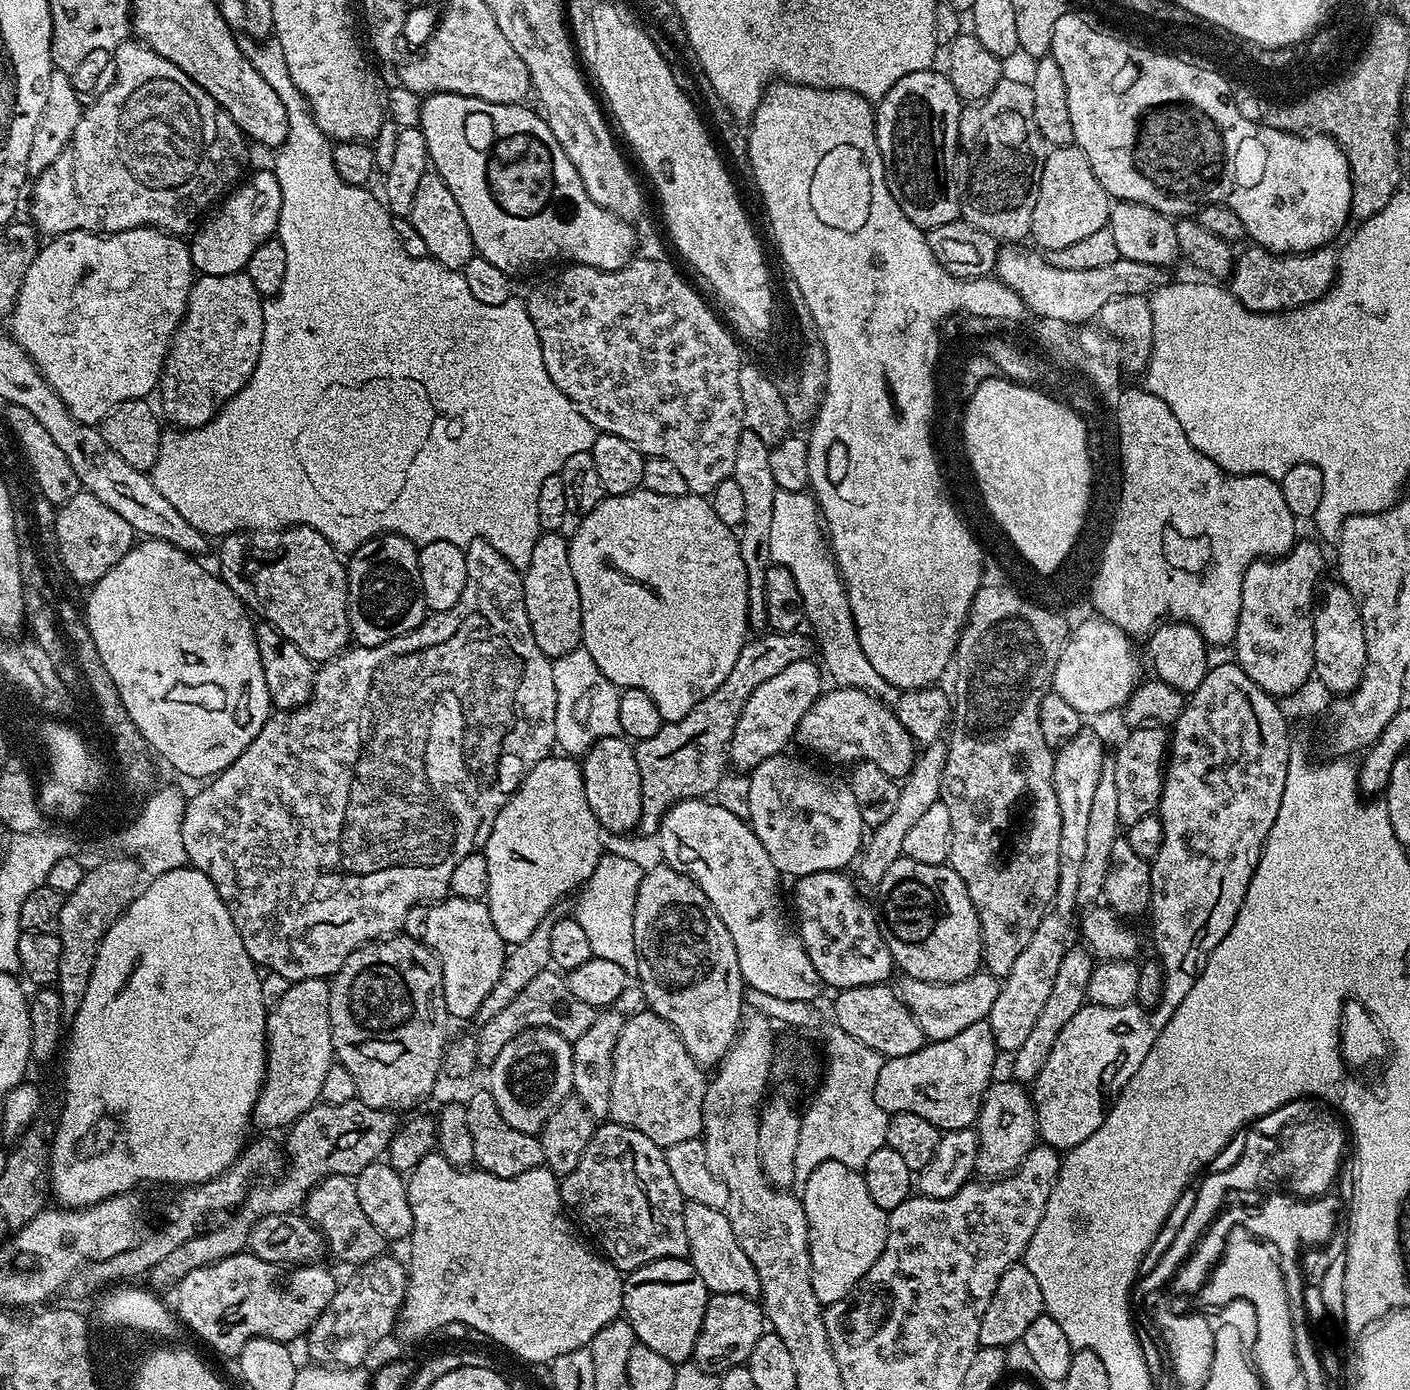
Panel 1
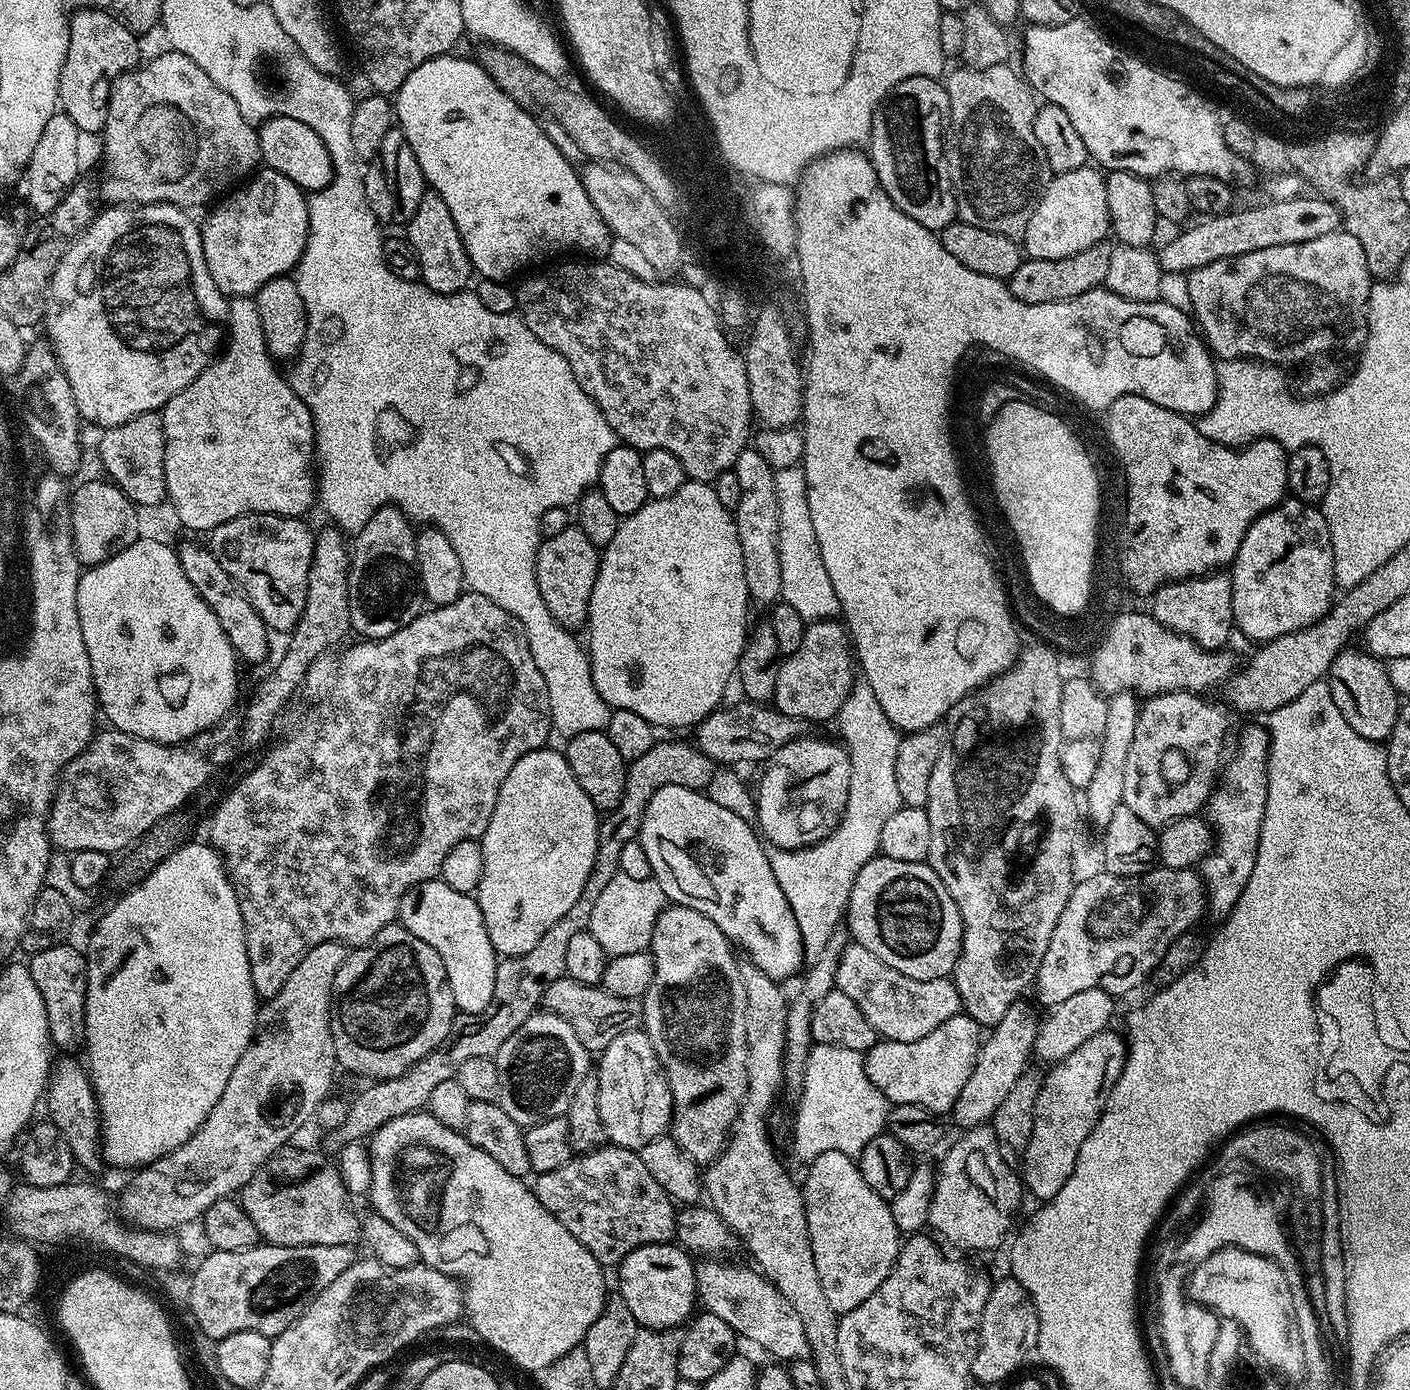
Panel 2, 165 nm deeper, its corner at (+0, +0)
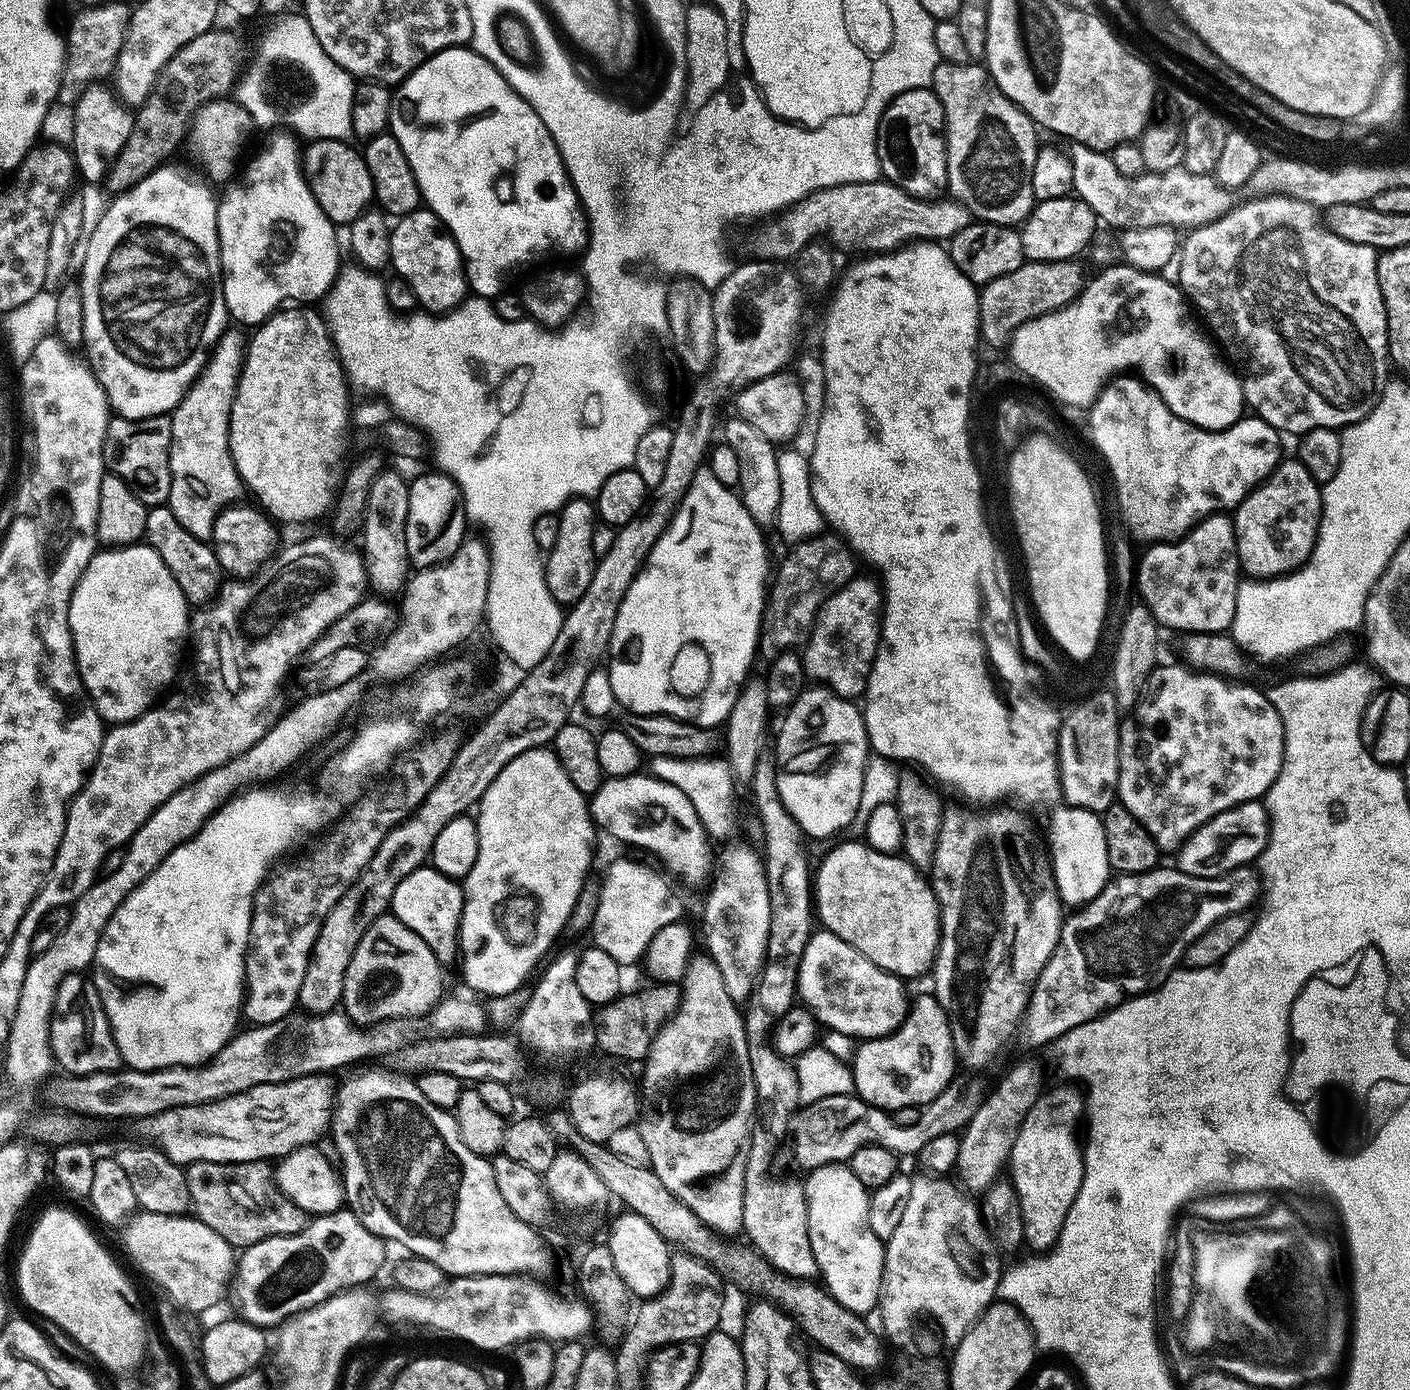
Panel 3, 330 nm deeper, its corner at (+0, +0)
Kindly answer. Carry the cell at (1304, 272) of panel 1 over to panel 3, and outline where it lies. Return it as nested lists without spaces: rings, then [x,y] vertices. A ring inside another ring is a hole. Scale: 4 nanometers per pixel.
[[[1281,196],[1278,202],[1252,203],[1256,204],[1250,205],[1249,208],[1233,207],[1232,211],[1222,218],[1203,224],[1200,228],[1191,229],[1185,235],[1188,236],[1185,240],[1183,237],[1178,248],[1179,287],[1202,320],[1204,315],[1203,323],[1209,329],[1212,327],[1216,331],[1215,339],[1223,355],[1231,361],[1239,375],[1245,405],[1260,419],[1274,426],[1277,432],[1303,434],[1319,428],[1339,430],[1346,424],[1353,424],[1366,418],[1366,414],[1370,414],[1370,410],[1374,410],[1374,406],[1379,402],[1390,379],[1386,306],[1382,302],[1382,290],[1378,290],[1377,249],[1370,246],[1358,246],[1358,242],[1346,242],[1346,238],[1338,238],[1338,234],[1334,234],[1322,225],[1317,209],[1306,202],[1294,199],[1293,196]]]

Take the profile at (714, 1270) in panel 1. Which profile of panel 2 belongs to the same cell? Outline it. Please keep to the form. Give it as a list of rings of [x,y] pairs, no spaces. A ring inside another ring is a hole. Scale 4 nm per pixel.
[[[704,1258],[696,1264],[696,1294],[701,1309],[710,1314],[718,1314],[726,1326],[736,1331],[741,1341],[749,1340],[760,1348],[769,1352],[769,1357],[780,1362],[802,1360],[808,1356],[808,1343],[806,1342],[806,1330],[802,1330],[802,1318],[798,1318],[794,1306],[782,1298],[782,1294],[765,1278],[755,1267],[743,1268],[740,1264],[727,1264],[724,1258]]]

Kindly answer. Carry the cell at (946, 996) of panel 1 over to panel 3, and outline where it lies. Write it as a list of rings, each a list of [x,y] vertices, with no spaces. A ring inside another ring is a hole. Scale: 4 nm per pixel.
[[[816,930],[806,942],[796,987],[803,1007],[811,1009],[817,1021],[823,1027],[825,1024],[825,1029],[851,1038],[860,1036],[861,1041],[866,1041],[890,1035],[908,1017],[910,995],[908,996],[907,990],[904,989],[904,984],[905,981],[901,977],[874,966],[874,962],[870,962],[870,958],[858,954],[858,950],[854,950],[854,946],[850,946],[850,942],[842,942],[842,938],[838,938],[838,934],[827,930]]]

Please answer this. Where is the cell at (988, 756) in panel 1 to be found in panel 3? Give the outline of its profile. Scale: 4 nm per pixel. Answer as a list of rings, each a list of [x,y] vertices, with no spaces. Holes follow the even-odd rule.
[[[970,806],[974,808],[951,808],[947,807],[944,811],[944,817],[942,818],[942,826],[938,830],[938,844],[936,849],[934,850],[934,858],[932,859],[932,866],[930,869],[930,883],[932,885],[932,893],[936,895],[936,901],[938,902],[938,906],[940,907],[940,947],[936,949],[936,959],[934,961],[934,967],[931,969],[930,977],[932,976],[932,980],[936,983],[936,989],[934,989],[934,995],[937,1002],[942,1006],[942,1010],[946,1010],[946,1014],[948,1015],[948,1021],[950,1022],[950,1034],[952,1035],[952,1041],[954,1042],[954,1050],[956,1051],[957,1061],[961,1065],[964,1064],[965,1069],[968,1070],[982,1070],[980,1068],[984,1067],[1004,1046],[1004,1043],[1007,1042],[1008,1039],[1013,1039],[1013,1036],[1017,1033],[1017,1030],[1020,1027],[1021,1020],[1024,1019],[1024,1011],[1026,1010],[1026,1006],[1030,1002],[1030,994],[1032,993],[1032,987],[1036,985],[1036,980],[1042,974],[1042,970],[1046,966],[1046,962],[1050,957],[1054,954],[1054,950],[1056,949],[1057,942],[1060,941],[1060,928],[1064,925],[1064,917],[1066,915],[1065,909],[1062,907],[1062,901],[1060,896],[1057,894],[1056,890],[1056,879],[1052,877],[1052,861],[1050,859],[1049,849],[1046,847],[1045,841],[1042,839],[1041,833],[1040,836],[1036,833],[1036,828],[1031,824],[1030,821],[1027,820],[1026,817],[1023,816],[1020,812],[1012,812],[1008,808],[994,808],[998,806],[988,806],[985,812],[979,812],[979,807]]]

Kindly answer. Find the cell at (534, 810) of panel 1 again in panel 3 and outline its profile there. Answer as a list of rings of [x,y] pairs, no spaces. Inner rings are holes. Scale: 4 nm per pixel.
[[[548,746],[531,748],[526,750],[526,754],[518,754],[518,758],[510,758],[510,762],[506,762],[506,766],[502,766],[502,770],[498,770],[498,778],[494,778],[494,782],[490,782],[486,794],[479,802],[474,819],[478,826],[478,858],[474,858],[474,867],[462,881],[464,905],[460,919],[460,950],[458,954],[462,959],[462,964],[464,960],[465,982],[474,991],[481,992],[484,998],[491,998],[521,991],[525,987],[524,983],[527,982],[528,975],[532,971],[535,973],[541,967],[540,959],[544,955],[547,957],[553,951],[553,949],[551,950],[552,943],[559,938],[560,931],[563,933],[567,929],[570,914],[578,902],[578,894],[584,888],[584,881],[590,876],[588,867],[592,864],[592,847],[596,844],[598,828],[592,819],[590,804],[585,793],[580,792],[578,786],[574,786],[574,782],[570,782],[566,770],[562,770],[562,762],[556,757],[555,751]]]

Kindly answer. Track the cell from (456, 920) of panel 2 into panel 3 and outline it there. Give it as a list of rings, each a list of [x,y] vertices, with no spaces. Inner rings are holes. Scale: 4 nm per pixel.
[[[425,866],[414,870],[414,874],[406,874],[402,882],[398,882],[398,890],[394,890],[394,898],[390,909],[391,915],[410,926],[426,946],[438,958],[442,966],[449,966],[458,960],[460,950],[460,919],[464,905],[464,889],[457,881],[444,876],[437,868]]]

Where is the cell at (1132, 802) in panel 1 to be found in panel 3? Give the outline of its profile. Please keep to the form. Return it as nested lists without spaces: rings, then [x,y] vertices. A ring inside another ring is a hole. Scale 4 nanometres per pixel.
[[[1160,662],[1148,675],[1135,708],[1123,717],[1118,800],[1146,826],[1161,853],[1175,853],[1184,839],[1198,826],[1210,822],[1214,814],[1267,796],[1274,778],[1278,778],[1278,770],[1282,770],[1282,718],[1278,718],[1278,710],[1274,710],[1263,691],[1240,683],[1244,682],[1229,683],[1211,672],[1195,671],[1183,662]]]

